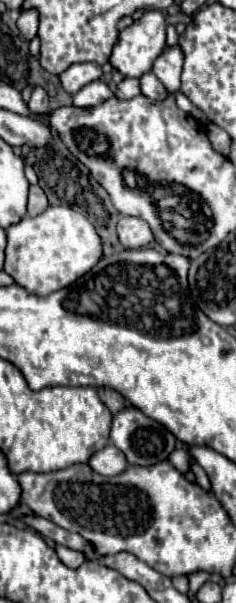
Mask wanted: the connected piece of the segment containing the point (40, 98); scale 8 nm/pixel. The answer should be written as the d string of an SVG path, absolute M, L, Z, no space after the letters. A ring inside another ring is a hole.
M37 87L33 91L33 95L31 95L31 99L29 99L27 105L29 105L29 111L33 115L45 115L49 111L49 107L47 107L47 93L39 91L39 87Z

